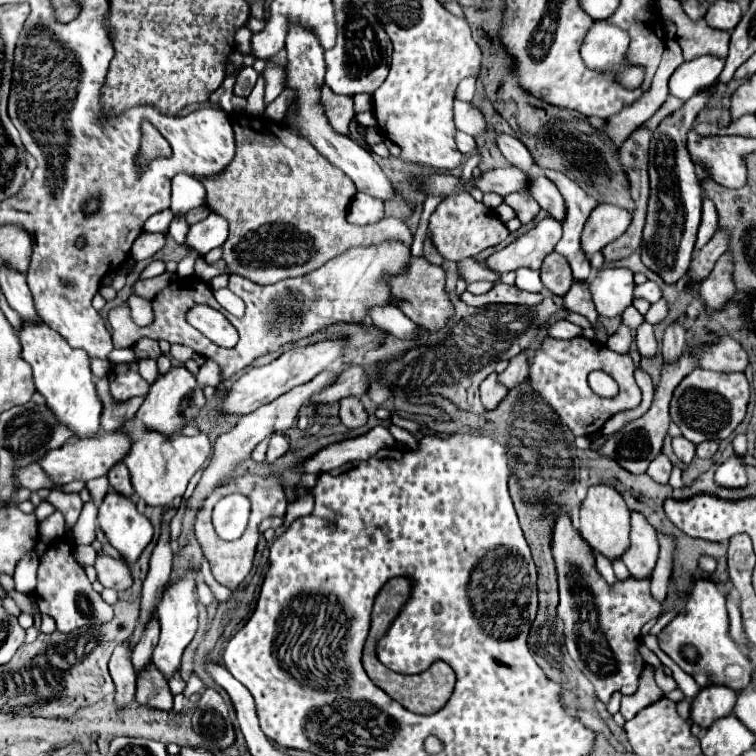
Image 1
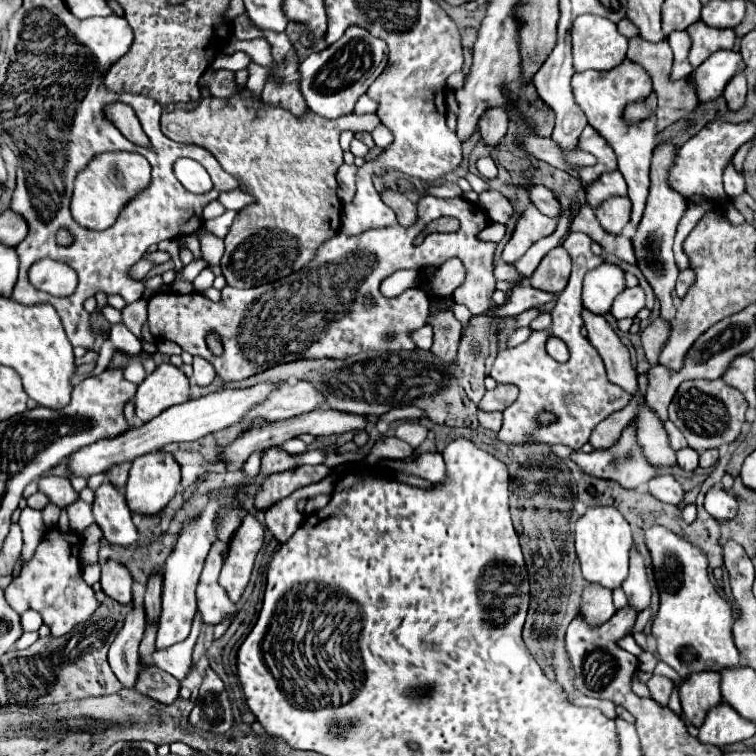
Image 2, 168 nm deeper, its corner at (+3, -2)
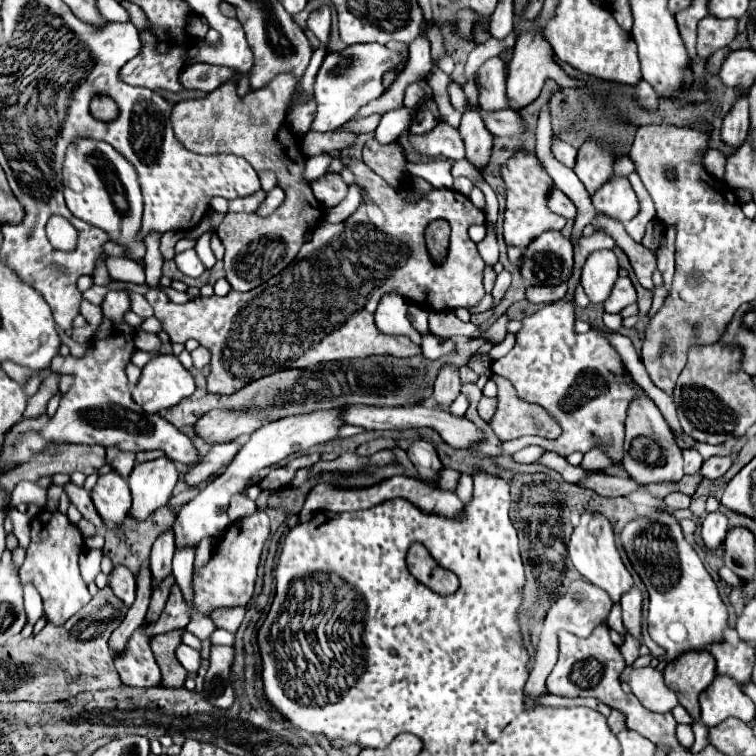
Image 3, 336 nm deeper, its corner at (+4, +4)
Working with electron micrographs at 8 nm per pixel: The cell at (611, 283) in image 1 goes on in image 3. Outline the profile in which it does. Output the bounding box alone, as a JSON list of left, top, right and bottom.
[581,251,619,303]

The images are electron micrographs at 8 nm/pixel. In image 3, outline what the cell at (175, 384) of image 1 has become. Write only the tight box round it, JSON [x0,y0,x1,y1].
[133,355,195,413]

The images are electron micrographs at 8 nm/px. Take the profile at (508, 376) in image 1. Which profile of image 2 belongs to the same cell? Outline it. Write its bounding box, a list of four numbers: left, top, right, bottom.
[478,385,518,411]

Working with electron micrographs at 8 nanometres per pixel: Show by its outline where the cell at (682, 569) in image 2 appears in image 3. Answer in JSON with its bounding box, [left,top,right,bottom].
[621,513,727,671]

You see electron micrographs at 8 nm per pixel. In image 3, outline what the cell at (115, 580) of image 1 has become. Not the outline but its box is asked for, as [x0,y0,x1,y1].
[109,565,135,605]

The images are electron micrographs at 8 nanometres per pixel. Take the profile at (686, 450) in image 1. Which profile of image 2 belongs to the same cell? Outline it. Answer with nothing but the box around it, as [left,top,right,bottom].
[676,447,698,471]

